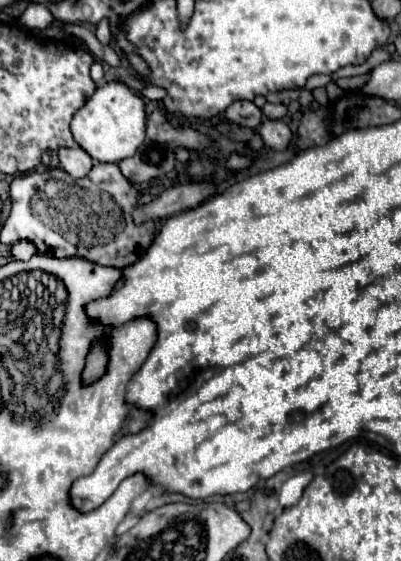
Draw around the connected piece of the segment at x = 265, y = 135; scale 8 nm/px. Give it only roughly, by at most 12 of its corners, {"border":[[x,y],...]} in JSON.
{"border":[[284,121],[262,123],[262,141],[286,151],[294,139]]}

